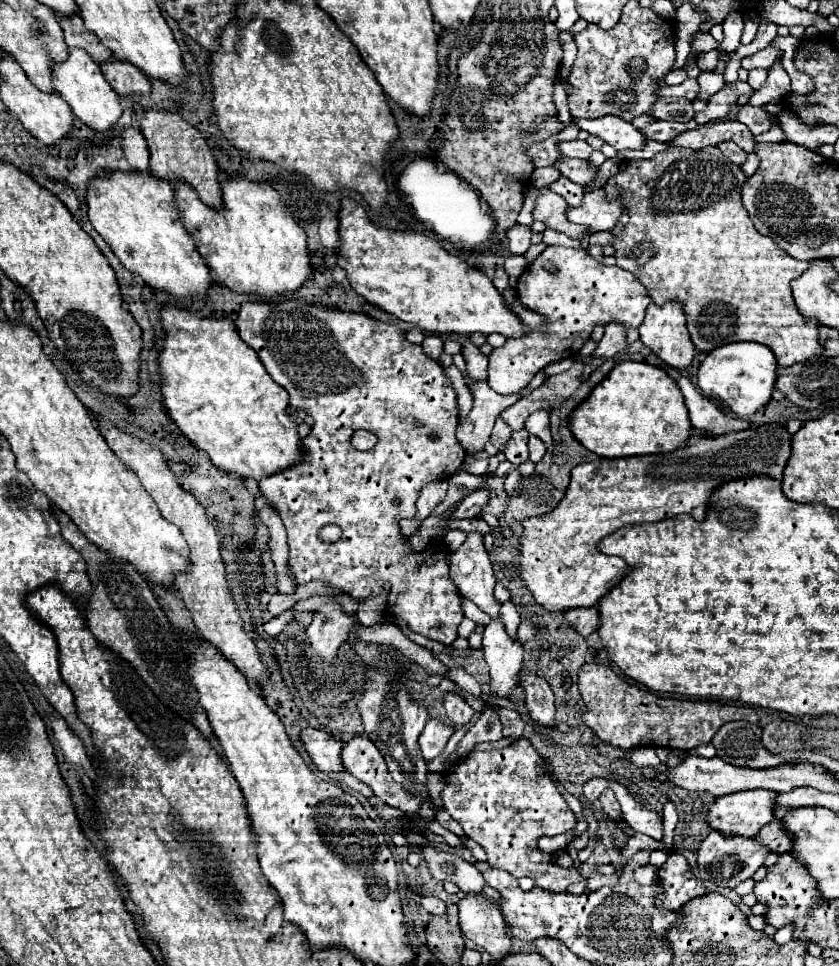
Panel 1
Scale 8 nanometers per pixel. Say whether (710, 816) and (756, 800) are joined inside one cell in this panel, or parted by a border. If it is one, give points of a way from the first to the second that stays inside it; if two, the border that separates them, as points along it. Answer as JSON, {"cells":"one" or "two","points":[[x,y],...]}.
{"cells":"one","points":[[723,810],[756,798]]}

